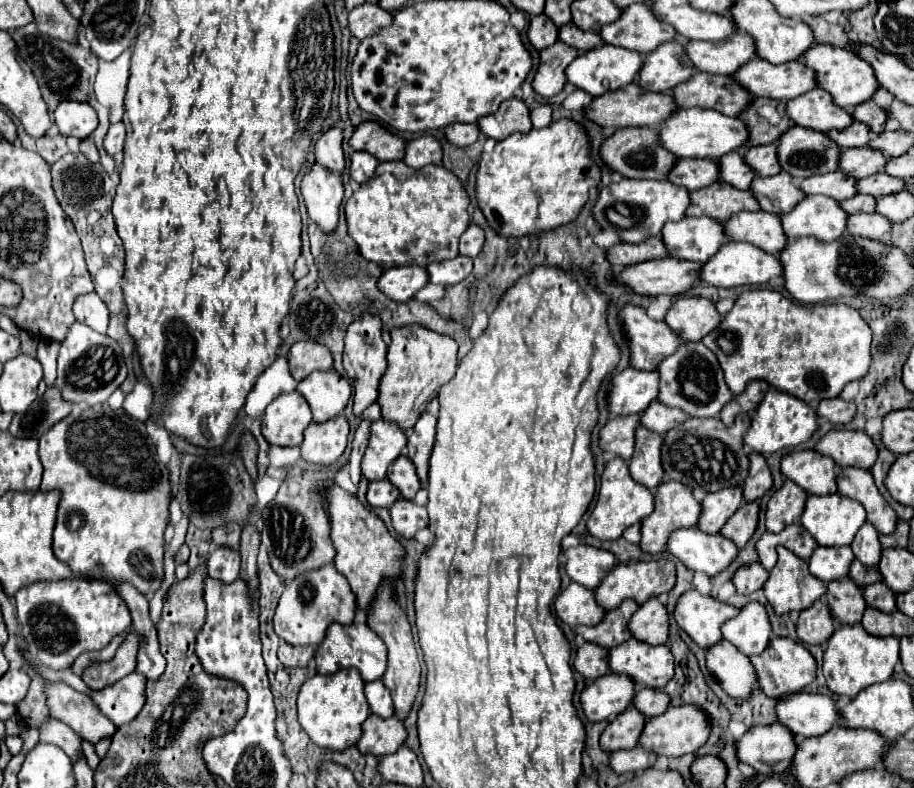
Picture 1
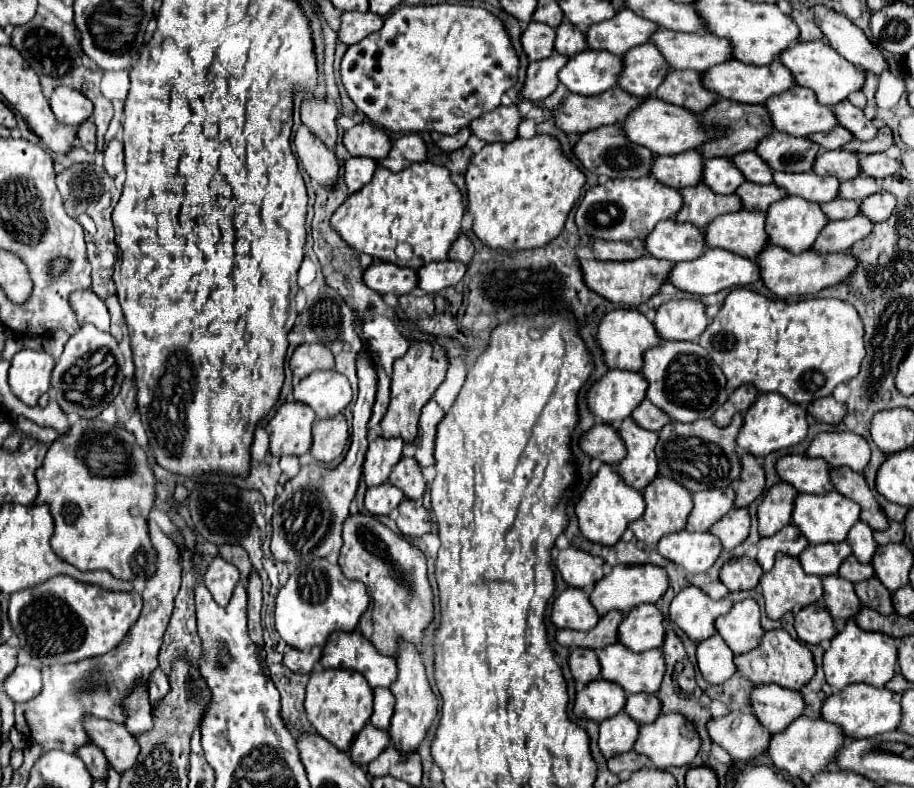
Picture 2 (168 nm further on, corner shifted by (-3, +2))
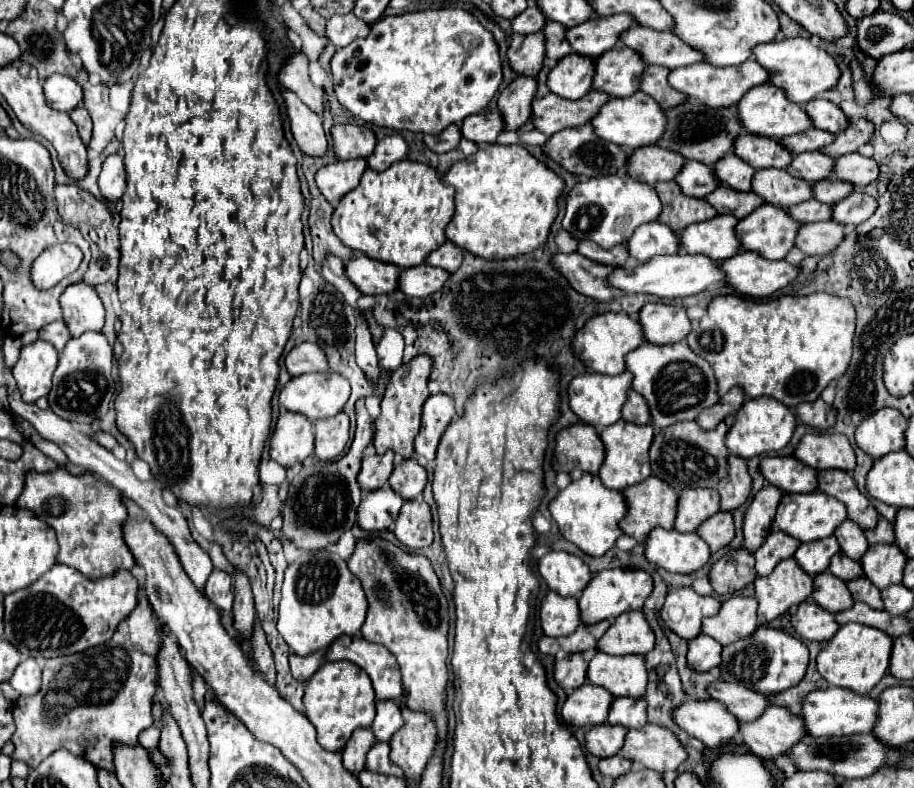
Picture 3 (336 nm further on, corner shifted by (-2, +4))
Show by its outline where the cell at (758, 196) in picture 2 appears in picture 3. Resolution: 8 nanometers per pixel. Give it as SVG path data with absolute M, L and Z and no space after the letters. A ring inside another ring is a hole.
M724 185L716 187L712 193L706 195L706 201L718 211L718 213L730 213L736 219L742 219L750 215L756 207L760 207L764 201L756 193L734 193L734 189L726 189Z

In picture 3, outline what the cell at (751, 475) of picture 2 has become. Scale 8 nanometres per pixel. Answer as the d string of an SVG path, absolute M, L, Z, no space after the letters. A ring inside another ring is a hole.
M728 455L728 475L720 481L720 511L734 511L738 509L750 495L752 479L746 469L746 461L740 457Z

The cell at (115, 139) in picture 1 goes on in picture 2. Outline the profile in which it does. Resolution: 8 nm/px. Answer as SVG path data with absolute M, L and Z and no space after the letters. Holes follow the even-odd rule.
M111 139L105 149L105 171L111 177L117 177L117 173L123 169L123 145L117 139Z

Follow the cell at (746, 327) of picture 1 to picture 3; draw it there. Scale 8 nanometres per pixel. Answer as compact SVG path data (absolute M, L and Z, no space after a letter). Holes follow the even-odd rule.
M814 293L806 297L782 295L770 301L716 297L706 319L688 333L688 347L706 359L718 381L718 395L740 385L748 397L774 397L786 407L818 399L822 389L844 375L852 357L856 313L850 301Z

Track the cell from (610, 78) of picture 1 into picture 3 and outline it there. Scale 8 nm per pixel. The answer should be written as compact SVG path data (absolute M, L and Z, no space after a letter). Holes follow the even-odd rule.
M570 53L558 59L556 67L548 73L550 93L564 99L580 99L590 91L590 81L594 77L594 61L578 53Z

